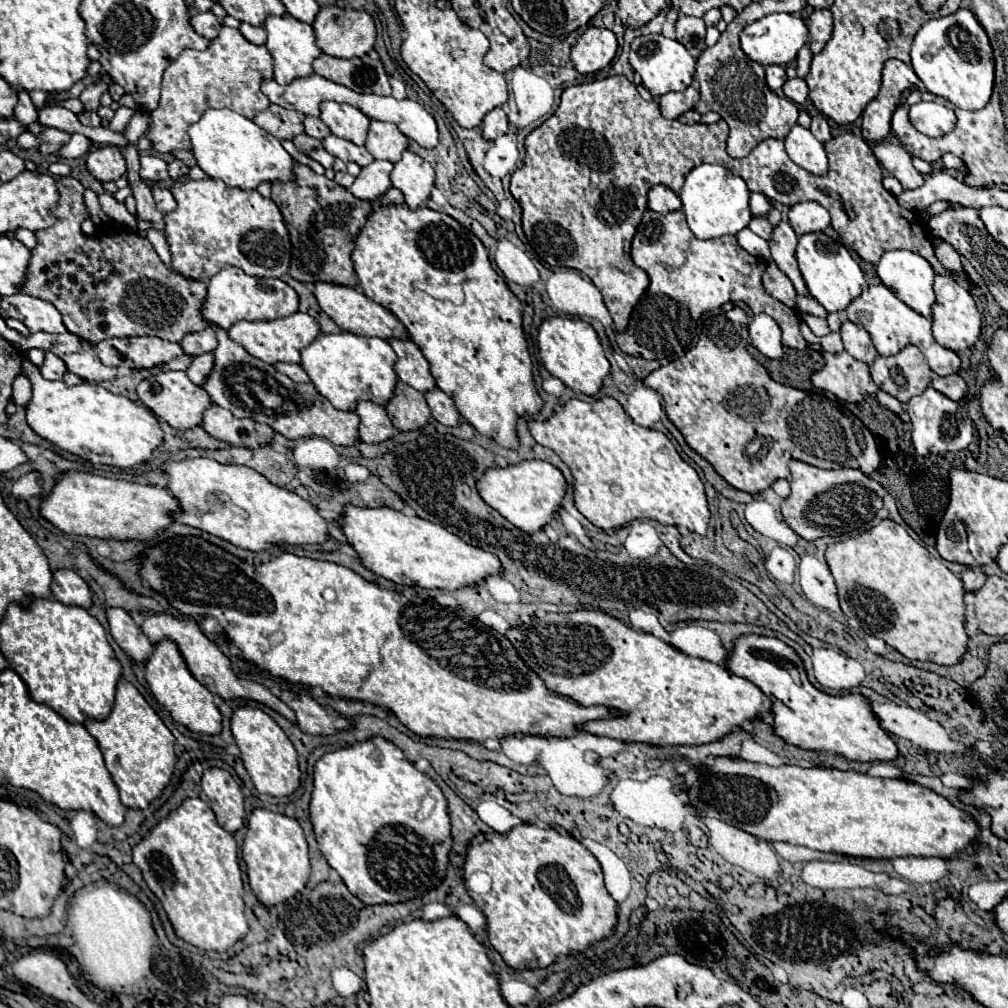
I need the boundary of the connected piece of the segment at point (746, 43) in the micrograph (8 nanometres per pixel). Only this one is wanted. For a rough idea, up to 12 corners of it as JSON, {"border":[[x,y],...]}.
{"border":[[770,13],[744,27],[742,51],[788,65],[808,43],[804,19]]}

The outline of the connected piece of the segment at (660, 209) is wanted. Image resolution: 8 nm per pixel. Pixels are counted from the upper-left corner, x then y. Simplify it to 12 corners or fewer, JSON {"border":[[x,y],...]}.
{"border":[[656,185],[648,207],[656,213],[678,211],[682,203],[672,189]]}

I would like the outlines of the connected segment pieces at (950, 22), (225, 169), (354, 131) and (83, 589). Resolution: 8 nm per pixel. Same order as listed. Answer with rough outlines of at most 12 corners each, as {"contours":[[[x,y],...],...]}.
{"contours":[[[968,9],[924,23],[910,65],[926,91],[988,103],[994,53]],[[232,109],[190,127],[198,167],[228,187],[294,181],[282,143]],[[336,101],[320,105],[330,131],[364,145],[370,119],[356,107]],[[72,569],[54,571],[52,593],[64,605],[92,605],[92,591]]]}

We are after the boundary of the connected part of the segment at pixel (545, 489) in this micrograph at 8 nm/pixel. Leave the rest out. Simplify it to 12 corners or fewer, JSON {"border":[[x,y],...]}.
{"border":[[546,461],[492,467],[482,499],[526,533],[544,529],[568,491]]}

